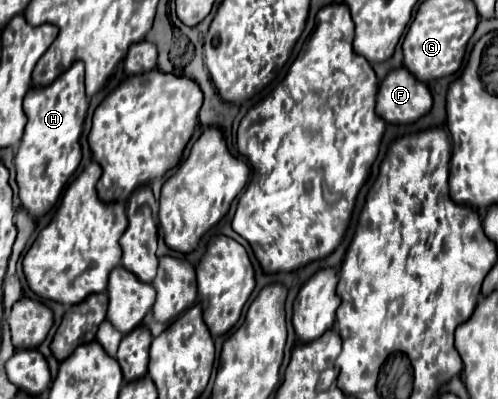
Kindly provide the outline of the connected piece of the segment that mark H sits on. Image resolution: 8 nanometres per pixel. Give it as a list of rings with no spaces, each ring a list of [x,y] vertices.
[[[76,61],[48,87],[32,87],[24,97],[24,113],[28,117],[20,149],[16,153],[16,181],[22,207],[32,217],[46,215],[58,201],[64,185],[80,163],[80,135],[88,111],[84,93],[84,63]]]

